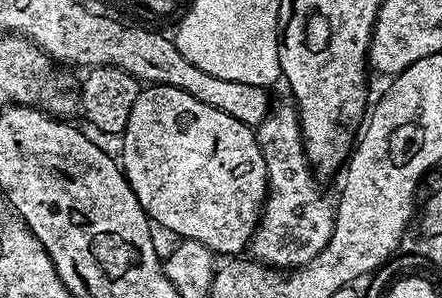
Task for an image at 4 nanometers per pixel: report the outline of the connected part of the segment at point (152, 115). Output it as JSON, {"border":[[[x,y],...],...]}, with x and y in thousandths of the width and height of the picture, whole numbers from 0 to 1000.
{"border":[[[335,285],[319,302],[310,336],[303,339],[303,359],[294,369],[292,403],[276,450],[276,470],[281,470],[281,534],[276,530],[278,581],[290,601],[294,634],[303,634],[303,661],[312,661],[321,701],[335,711],[337,738],[355,765],[373,762],[376,772],[407,789],[398,795],[405,795],[410,805],[437,802],[439,809],[448,809],[457,822],[466,822],[473,842],[486,849],[491,859],[541,859],[550,846],[543,839],[550,829],[554,839],[568,819],[579,745],[588,738],[588,711],[597,701],[597,664],[606,654],[602,547],[593,527],[593,500],[579,483],[579,443],[572,430],[557,423],[548,406],[529,406],[529,393],[520,393],[511,379],[500,379],[493,366],[475,366],[475,352],[448,339],[448,326],[430,326],[430,312],[421,312],[412,299]]]}

